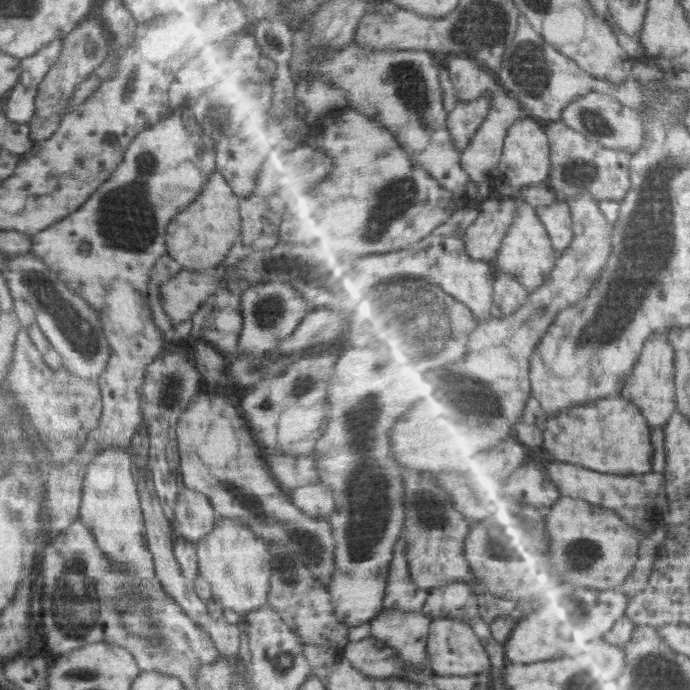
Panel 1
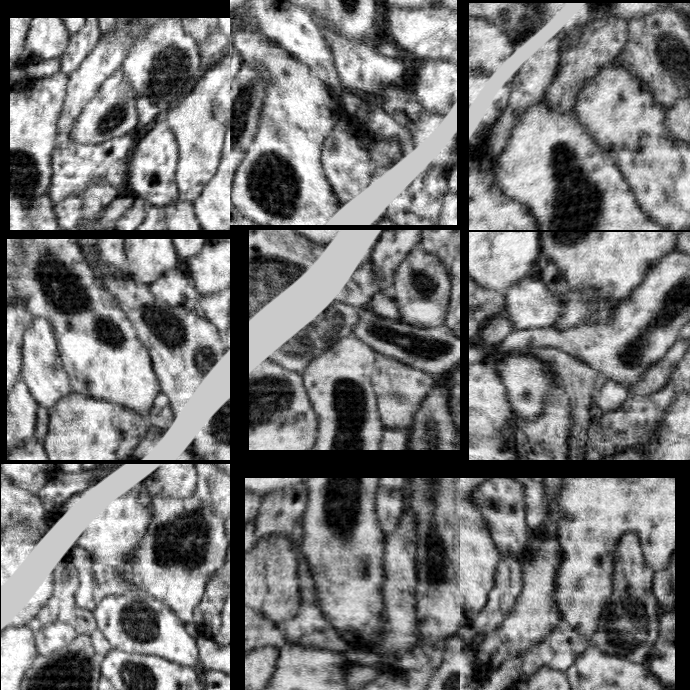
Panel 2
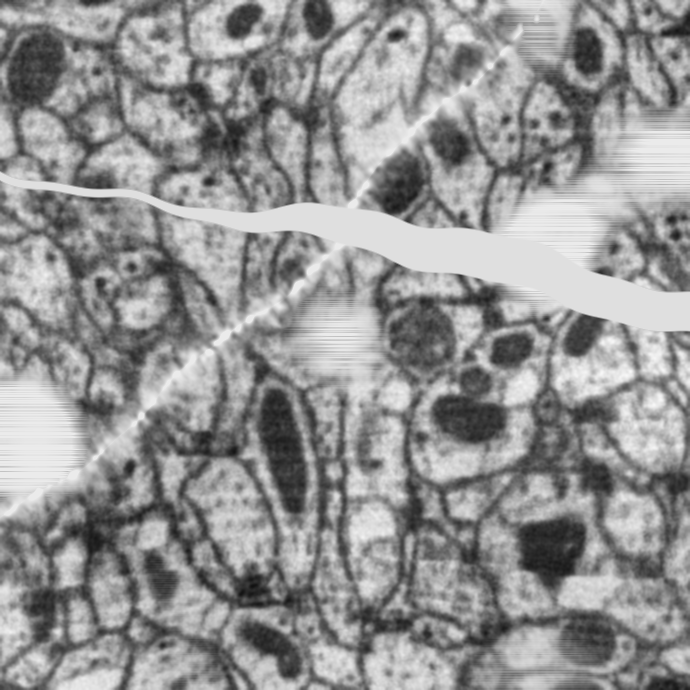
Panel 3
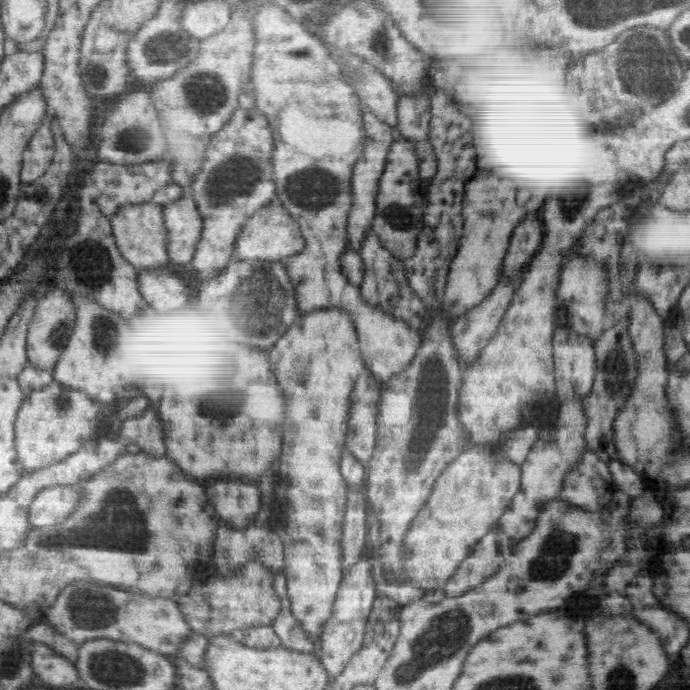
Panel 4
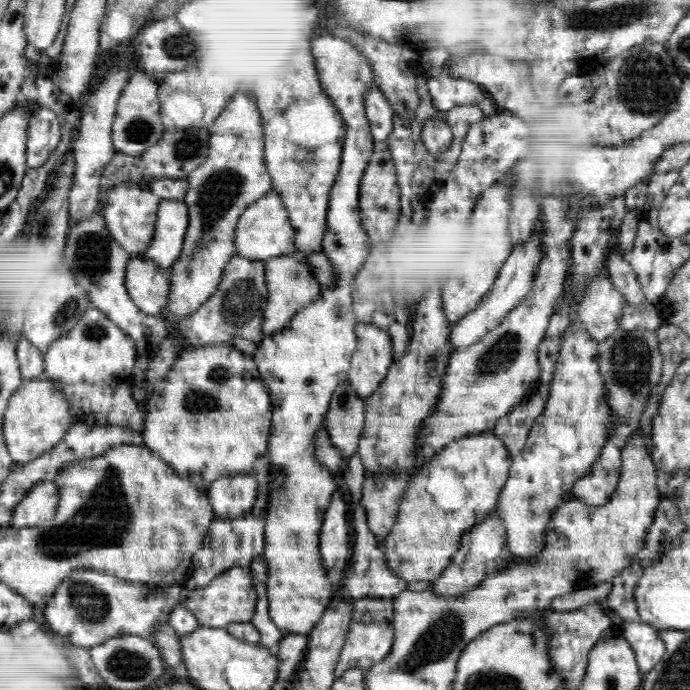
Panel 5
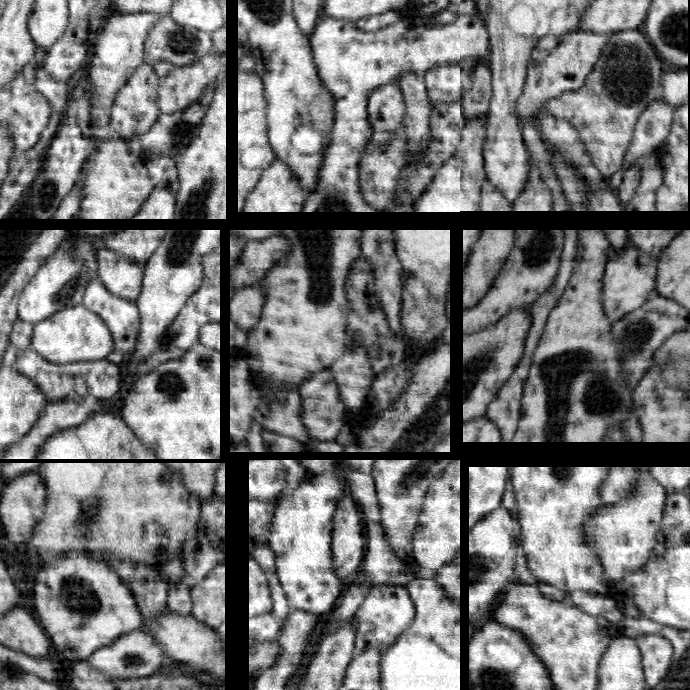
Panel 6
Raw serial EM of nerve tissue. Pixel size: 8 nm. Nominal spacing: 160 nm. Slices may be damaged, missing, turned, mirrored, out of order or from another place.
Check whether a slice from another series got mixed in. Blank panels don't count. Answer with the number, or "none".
none

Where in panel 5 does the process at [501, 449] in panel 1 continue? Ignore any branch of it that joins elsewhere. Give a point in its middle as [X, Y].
[230, 497]

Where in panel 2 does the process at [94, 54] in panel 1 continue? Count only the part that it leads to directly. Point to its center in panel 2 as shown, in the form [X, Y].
[659, 50]

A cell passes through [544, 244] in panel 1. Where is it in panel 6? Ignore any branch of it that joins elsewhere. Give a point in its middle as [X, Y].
[115, 183]

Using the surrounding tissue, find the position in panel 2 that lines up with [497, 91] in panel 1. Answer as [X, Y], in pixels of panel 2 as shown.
[192, 104]

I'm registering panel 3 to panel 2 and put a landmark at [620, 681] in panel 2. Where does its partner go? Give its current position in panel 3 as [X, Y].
[82, 675]

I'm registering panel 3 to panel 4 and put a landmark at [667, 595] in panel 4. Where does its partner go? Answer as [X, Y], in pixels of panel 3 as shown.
[46, 632]

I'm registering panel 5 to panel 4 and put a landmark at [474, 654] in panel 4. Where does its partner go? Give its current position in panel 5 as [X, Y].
[475, 654]

